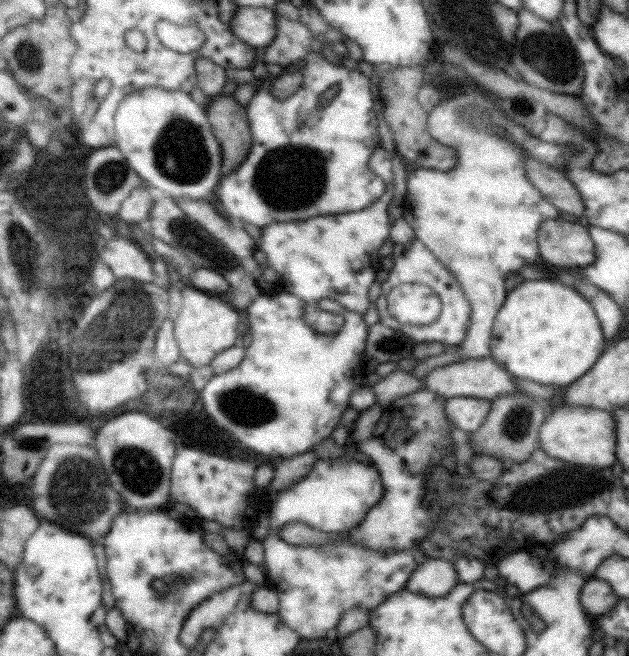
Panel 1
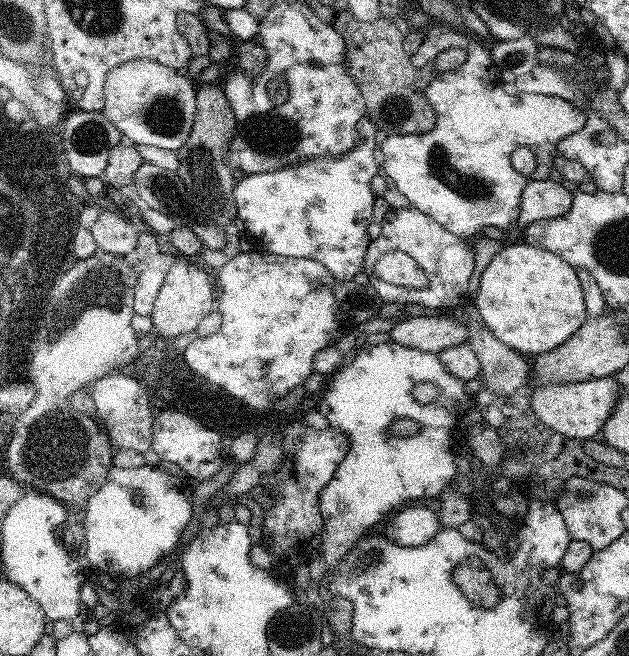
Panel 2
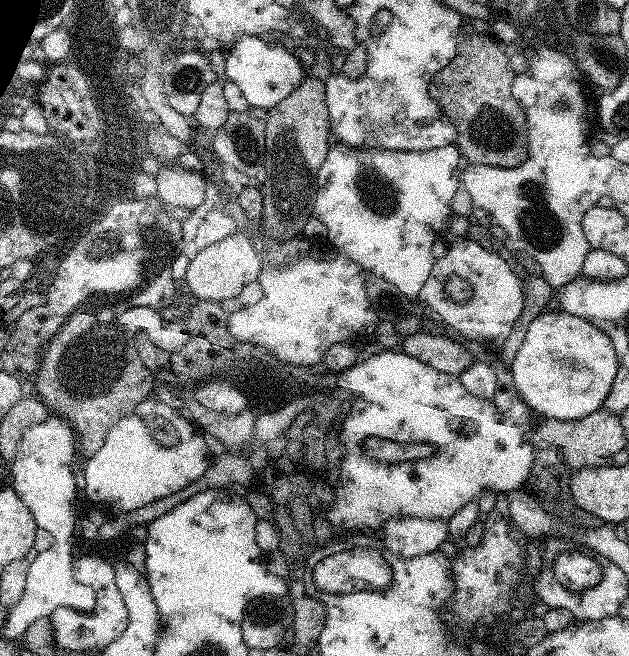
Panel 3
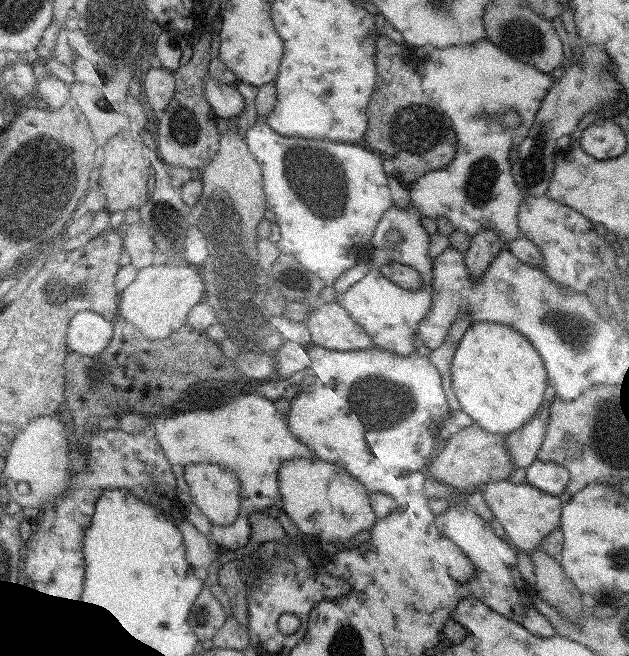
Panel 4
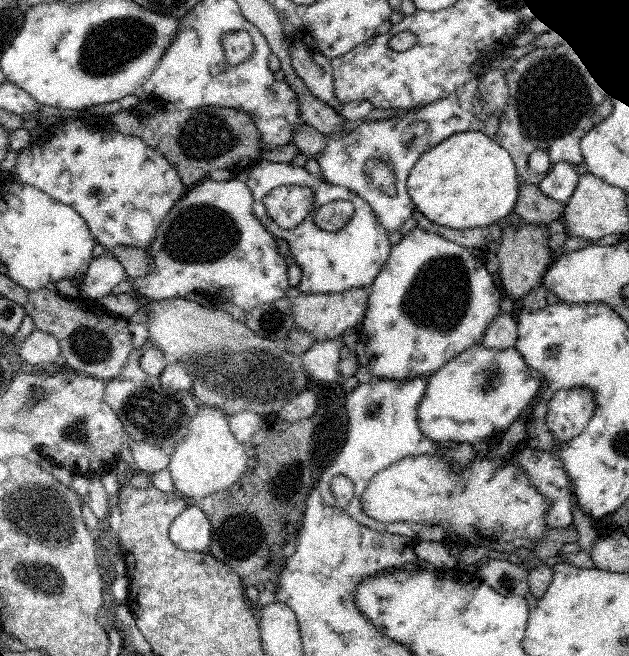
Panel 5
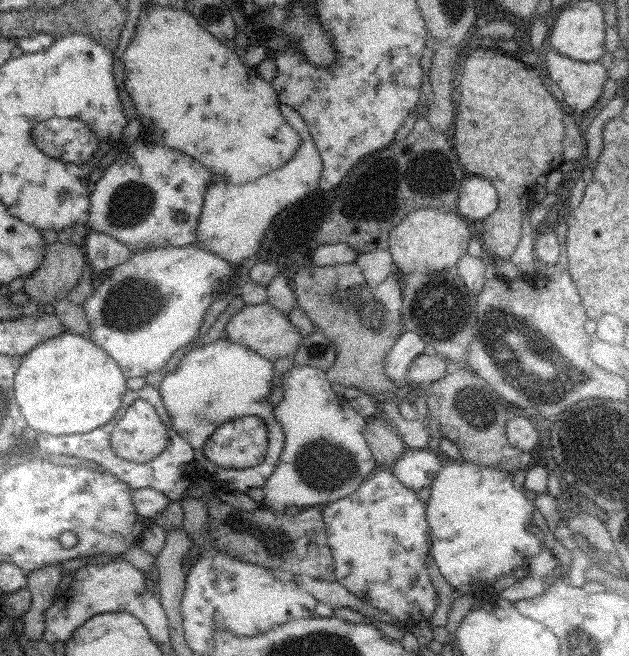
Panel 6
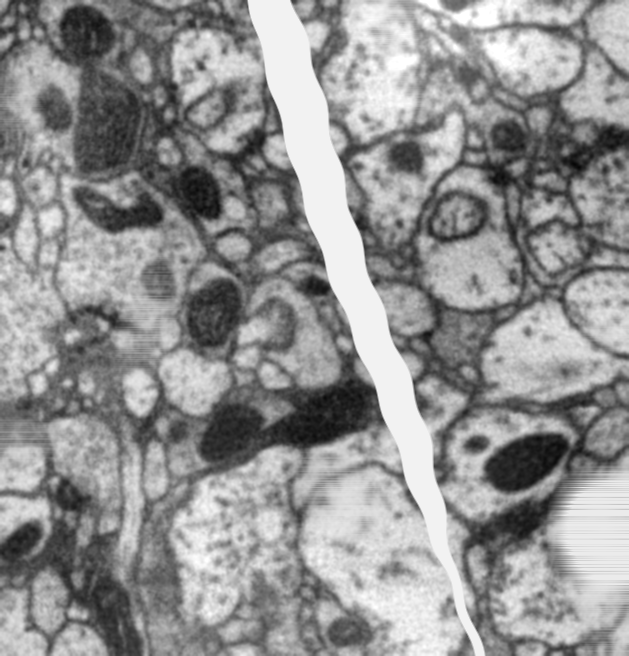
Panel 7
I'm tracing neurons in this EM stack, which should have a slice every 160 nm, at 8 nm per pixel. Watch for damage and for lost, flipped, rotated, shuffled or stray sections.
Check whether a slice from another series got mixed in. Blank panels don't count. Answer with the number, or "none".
none

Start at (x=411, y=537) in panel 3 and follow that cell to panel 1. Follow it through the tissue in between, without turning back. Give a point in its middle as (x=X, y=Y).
(x=434, y=577)

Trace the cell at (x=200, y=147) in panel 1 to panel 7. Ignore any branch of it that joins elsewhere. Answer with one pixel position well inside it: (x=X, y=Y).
(x=280, y=151)

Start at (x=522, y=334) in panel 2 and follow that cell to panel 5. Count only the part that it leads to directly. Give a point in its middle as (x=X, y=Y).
(x=470, y=180)

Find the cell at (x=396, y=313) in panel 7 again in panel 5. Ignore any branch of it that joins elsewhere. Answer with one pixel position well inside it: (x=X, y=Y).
(x=322, y=316)

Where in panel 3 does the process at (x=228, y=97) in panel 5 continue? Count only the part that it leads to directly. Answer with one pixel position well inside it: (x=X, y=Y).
(x=541, y=205)

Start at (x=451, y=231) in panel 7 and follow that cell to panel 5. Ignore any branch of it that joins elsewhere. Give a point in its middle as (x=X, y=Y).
(x=287, y=207)

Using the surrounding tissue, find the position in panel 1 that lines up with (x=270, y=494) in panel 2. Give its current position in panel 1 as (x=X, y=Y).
(x=288, y=534)

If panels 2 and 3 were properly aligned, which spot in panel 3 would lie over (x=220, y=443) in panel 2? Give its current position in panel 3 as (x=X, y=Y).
(x=252, y=413)

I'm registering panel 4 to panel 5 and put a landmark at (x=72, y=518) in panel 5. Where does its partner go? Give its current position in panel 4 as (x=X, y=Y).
(x=46, y=218)

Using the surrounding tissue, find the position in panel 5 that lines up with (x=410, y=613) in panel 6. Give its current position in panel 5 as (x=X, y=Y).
(x=56, y=135)

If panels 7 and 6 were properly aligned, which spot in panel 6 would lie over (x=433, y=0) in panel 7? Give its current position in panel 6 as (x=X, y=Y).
(x=342, y=632)

